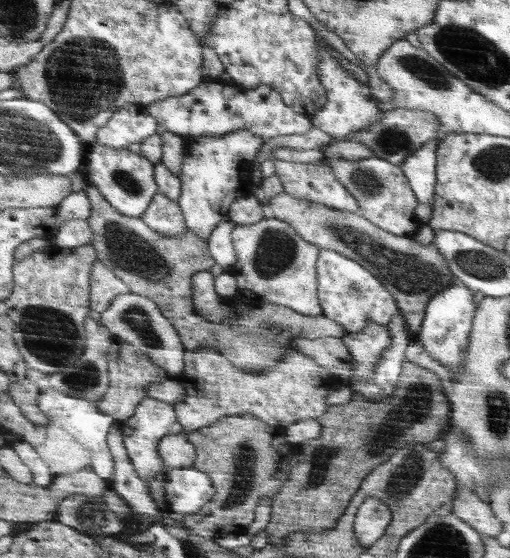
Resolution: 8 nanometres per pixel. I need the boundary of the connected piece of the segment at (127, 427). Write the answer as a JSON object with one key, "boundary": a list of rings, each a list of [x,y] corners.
{"boundary":[[[147,398],[135,416],[127,420],[118,419],[118,427],[125,433],[125,444],[133,463],[135,464],[137,474],[147,482],[151,482],[159,476],[162,470],[167,470],[167,463],[163,461],[160,455],[160,444],[164,437],[184,432],[184,426],[179,420],[178,411],[175,405],[159,401],[155,398]]]}

